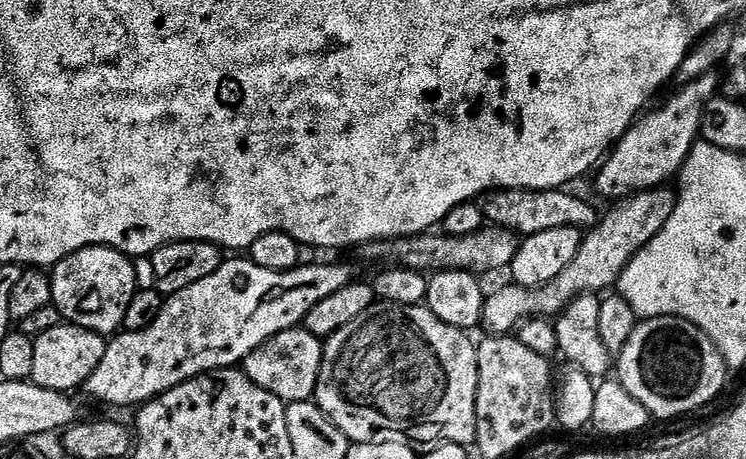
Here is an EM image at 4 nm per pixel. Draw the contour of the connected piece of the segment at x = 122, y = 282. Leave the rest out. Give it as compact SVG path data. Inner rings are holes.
M95 244L89 248L78 250L57 264L51 265L50 279L52 281L52 304L60 311L59 319L69 324L76 324L91 332L101 334L116 334L124 327L124 319L128 313L130 302L138 291L135 282L133 261L123 252L108 248L105 244Z

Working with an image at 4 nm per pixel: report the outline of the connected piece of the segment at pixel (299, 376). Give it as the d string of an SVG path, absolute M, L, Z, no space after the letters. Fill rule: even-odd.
M302 326L278 333L251 352L242 362L242 370L262 390L270 390L285 405L311 401L316 395L320 367L324 357L321 337L310 334Z

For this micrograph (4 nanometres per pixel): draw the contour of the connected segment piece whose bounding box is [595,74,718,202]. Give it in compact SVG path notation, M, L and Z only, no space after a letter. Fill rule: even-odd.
M709 74L685 83L683 87L681 92L674 93L657 112L649 111L641 115L626 135L616 141L595 173L598 195L612 200L608 202L619 202L635 196L637 192L647 192L650 188L667 185L668 179L671 176L673 179L679 173L692 148L701 139L700 124L708 103L717 95L718 80L715 75Z

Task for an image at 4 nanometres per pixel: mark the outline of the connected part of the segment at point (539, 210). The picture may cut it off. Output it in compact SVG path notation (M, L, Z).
M494 188L487 193L489 225L509 229L517 234L531 234L542 230L554 230L558 226L570 226L581 230L591 230L598 223L595 212L584 200L571 196L568 190L547 188L530 190L529 188Z

